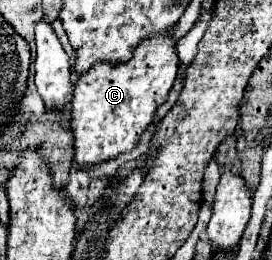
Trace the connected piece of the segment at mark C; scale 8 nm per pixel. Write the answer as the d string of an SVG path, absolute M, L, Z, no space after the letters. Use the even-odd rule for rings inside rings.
M173 29L163 31L163 35L155 33L145 37L139 47L133 51L133 57L125 63L105 63L99 61L91 67L91 71L85 71L73 91L73 101L71 101L71 129L75 131L75 163L83 167L85 171L91 171L95 165L105 163L107 159L131 151L141 133L147 129L151 123L155 109L167 101L167 95L175 83L177 77L177 51L175 51L177 41L173 39Z

